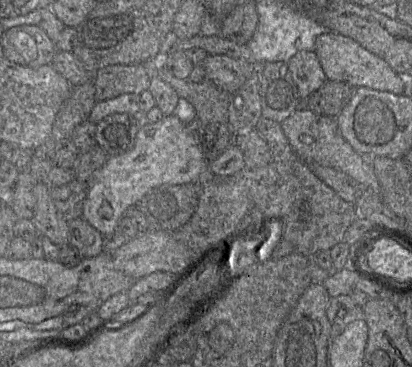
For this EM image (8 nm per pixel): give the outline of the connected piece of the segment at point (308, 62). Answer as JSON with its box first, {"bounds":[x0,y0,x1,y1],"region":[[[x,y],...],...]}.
{"bounds":[287,51,327,99],"region":[[[314,51],[297,52],[287,65],[302,99],[306,99],[327,81]]]}

